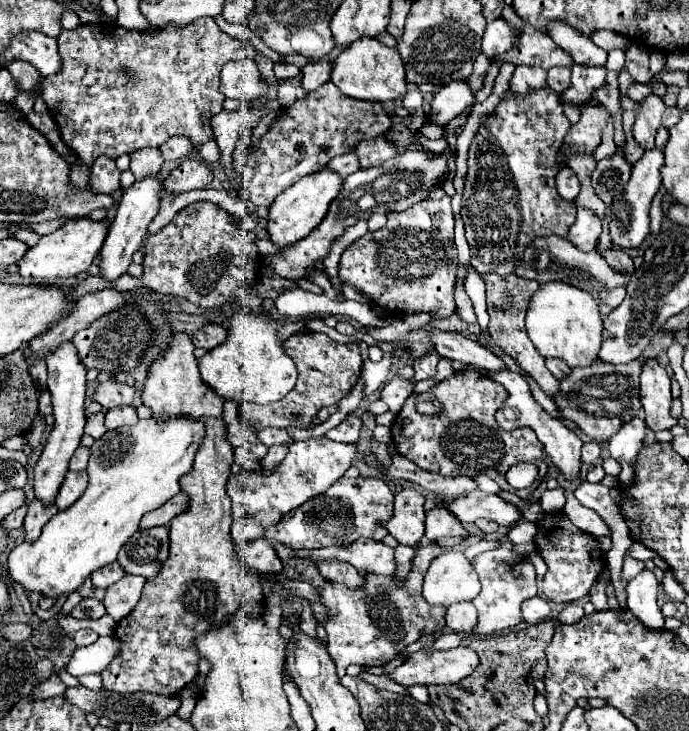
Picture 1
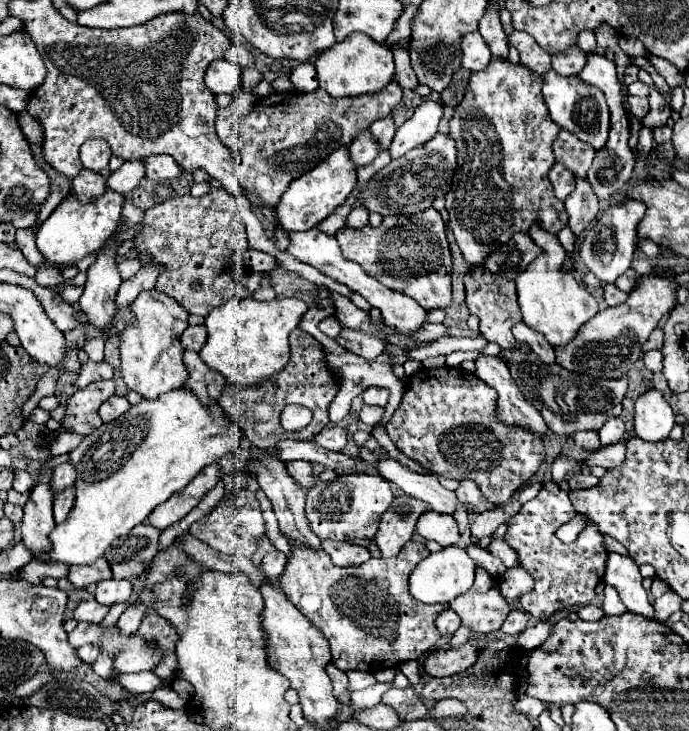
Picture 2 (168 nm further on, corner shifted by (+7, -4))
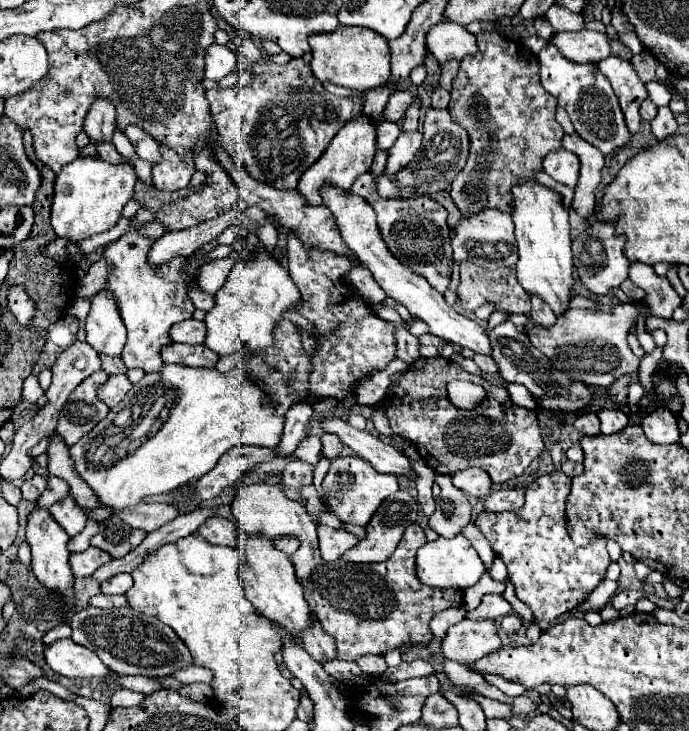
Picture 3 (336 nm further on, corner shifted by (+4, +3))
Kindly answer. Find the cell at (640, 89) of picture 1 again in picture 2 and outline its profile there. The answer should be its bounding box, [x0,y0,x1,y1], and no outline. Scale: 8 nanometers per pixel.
[628,97,650,119]

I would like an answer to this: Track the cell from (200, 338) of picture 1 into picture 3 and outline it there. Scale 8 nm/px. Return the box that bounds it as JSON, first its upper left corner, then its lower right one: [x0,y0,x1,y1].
[169,318,207,344]

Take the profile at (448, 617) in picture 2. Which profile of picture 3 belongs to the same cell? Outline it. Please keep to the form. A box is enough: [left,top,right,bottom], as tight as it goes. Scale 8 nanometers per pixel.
[431,606,467,638]

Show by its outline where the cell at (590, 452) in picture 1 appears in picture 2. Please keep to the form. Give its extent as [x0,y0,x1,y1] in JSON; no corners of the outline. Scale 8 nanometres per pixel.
[574,431,600,451]

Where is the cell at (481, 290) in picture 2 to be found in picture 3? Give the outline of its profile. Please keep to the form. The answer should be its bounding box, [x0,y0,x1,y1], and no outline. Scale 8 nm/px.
[457,262,531,314]

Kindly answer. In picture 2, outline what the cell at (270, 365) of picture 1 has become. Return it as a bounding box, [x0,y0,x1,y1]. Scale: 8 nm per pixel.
[198,297,306,389]

